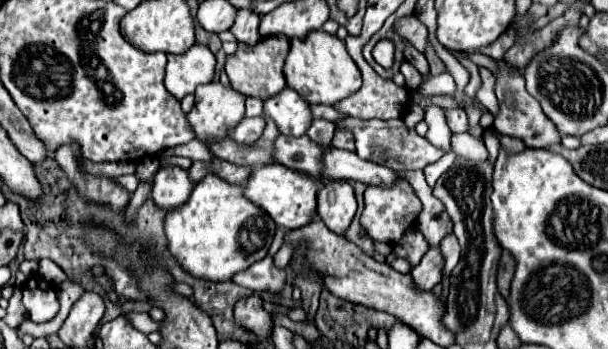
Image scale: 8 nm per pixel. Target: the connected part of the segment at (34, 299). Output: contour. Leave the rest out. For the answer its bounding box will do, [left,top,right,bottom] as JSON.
[23,277,59,323]

